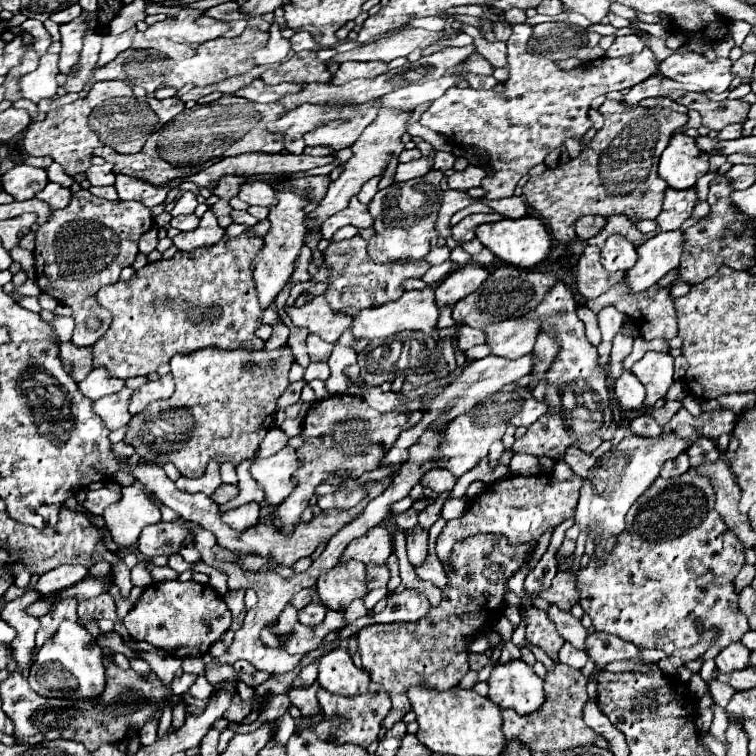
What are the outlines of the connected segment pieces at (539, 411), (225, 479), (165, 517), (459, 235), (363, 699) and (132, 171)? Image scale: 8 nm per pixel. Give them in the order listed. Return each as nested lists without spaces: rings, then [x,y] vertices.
[[[505,389],[487,397],[485,403],[473,407],[469,413],[459,415],[447,425],[447,439],[443,439],[443,455],[439,455],[439,467],[451,471],[455,477],[461,477],[473,469],[483,457],[489,455],[493,441],[499,441],[505,435],[509,425],[529,427],[547,411],[545,401],[537,401],[529,389]]]
[[[223,463],[220,466],[220,476],[223,483],[238,486],[235,466],[231,463]]]
[[[149,495],[150,500],[153,501],[155,504],[158,505],[160,512],[161,512],[161,520],[165,522],[171,522],[176,521],[179,519],[179,514],[177,514],[175,511],[161,503],[157,498],[155,498],[153,495]]]
[[[491,213],[491,215],[467,215],[463,221],[459,221],[457,225],[453,225],[453,239],[457,243],[467,243],[471,239],[475,239],[475,227],[481,223],[493,223],[493,221],[501,221],[503,215],[499,213]]]
[[[371,683],[369,691],[365,695],[357,695],[357,697],[341,697],[341,695],[333,695],[333,693],[321,689],[321,691],[317,691],[317,699],[319,699],[319,705],[321,705],[323,713],[327,715],[327,719],[333,719],[335,715],[343,715],[343,719],[347,719],[347,723],[343,723],[343,727],[339,727],[339,731],[333,731],[325,739],[327,743],[353,743],[353,745],[369,747],[377,739],[381,721],[391,709],[389,695],[383,691],[383,687],[379,687],[379,683]]]
[[[225,95],[219,101],[213,101],[211,105],[197,105],[179,113],[173,121],[155,131],[139,153],[120,154],[108,146],[95,148],[93,153],[105,161],[111,160],[115,173],[139,177],[153,185],[165,185],[173,179],[185,179],[189,175],[195,175],[223,157],[247,151],[281,153],[283,137],[269,133],[267,123],[279,119],[283,113],[285,109],[279,103],[261,105],[235,95]]]

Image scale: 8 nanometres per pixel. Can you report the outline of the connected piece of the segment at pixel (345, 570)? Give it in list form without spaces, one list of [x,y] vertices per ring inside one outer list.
[[[339,561],[331,571],[323,571],[317,581],[317,593],[325,607],[345,609],[353,599],[363,599],[369,589],[365,583],[365,565],[359,561]]]

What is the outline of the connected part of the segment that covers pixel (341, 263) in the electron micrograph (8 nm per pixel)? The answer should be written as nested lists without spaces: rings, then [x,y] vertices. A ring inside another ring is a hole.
[[[361,235],[331,243],[325,251],[325,265],[329,267],[329,279],[323,297],[333,309],[347,311],[347,315],[351,317],[355,317],[363,309],[381,307],[387,301],[397,301],[403,295],[403,287],[401,287],[403,281],[409,277],[421,279],[423,273],[431,267],[425,261],[417,261],[411,265],[397,265],[397,263],[377,265],[367,255],[367,241],[361,239]]]

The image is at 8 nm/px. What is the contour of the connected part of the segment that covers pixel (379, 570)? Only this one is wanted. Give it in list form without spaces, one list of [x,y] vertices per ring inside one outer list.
[[[371,565],[367,567],[367,583],[369,587],[385,587],[389,581],[389,567],[383,565]]]

